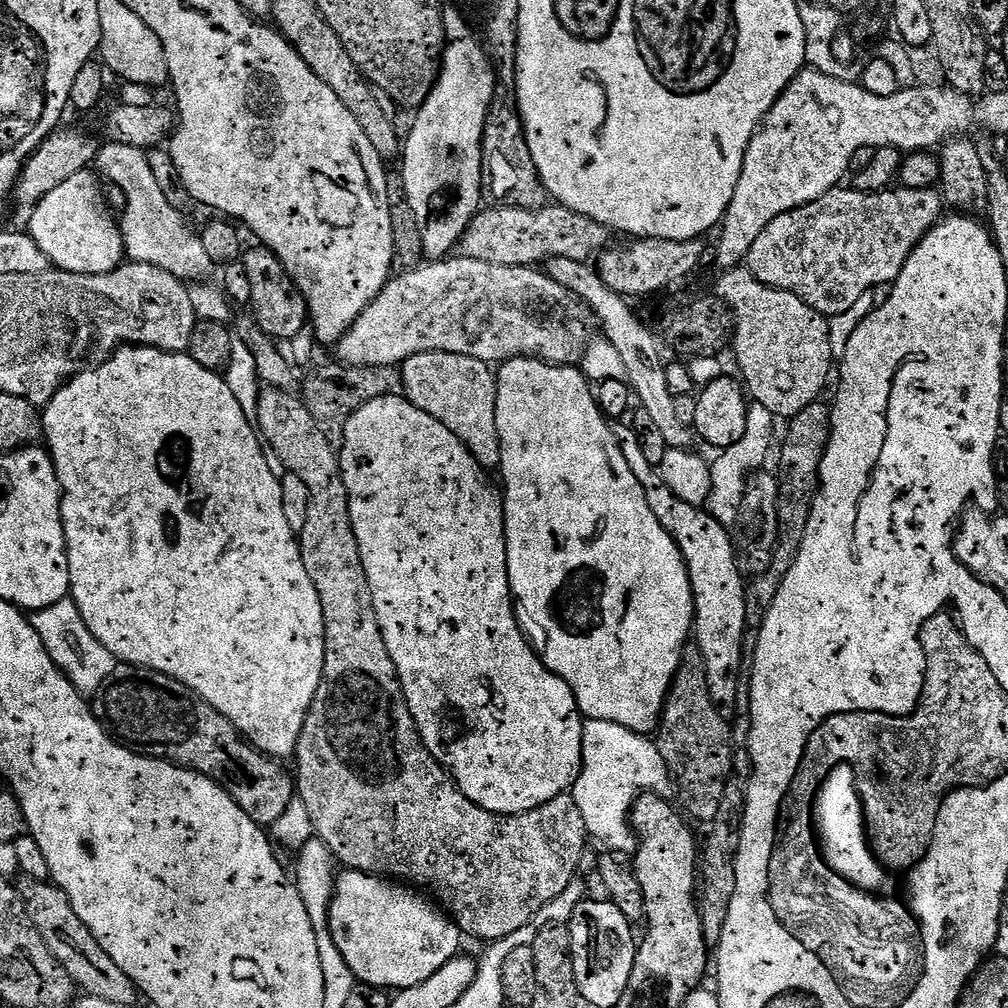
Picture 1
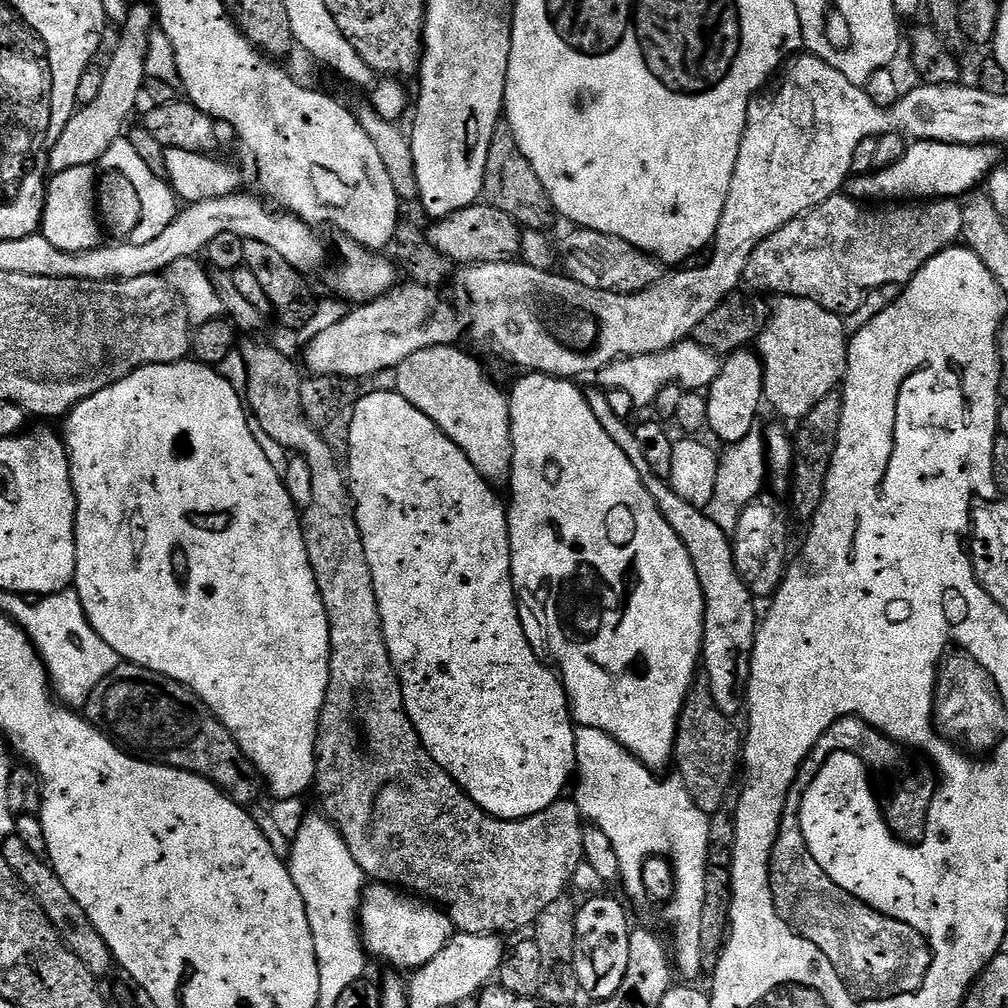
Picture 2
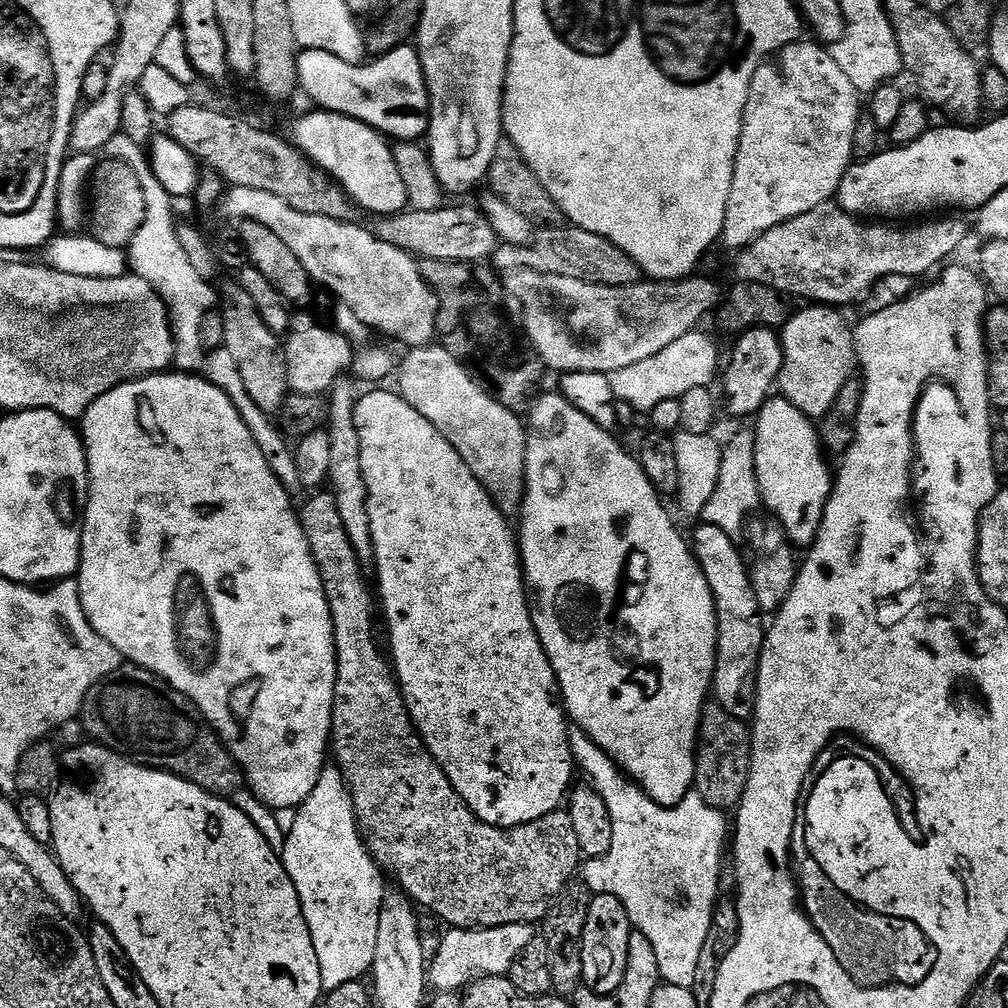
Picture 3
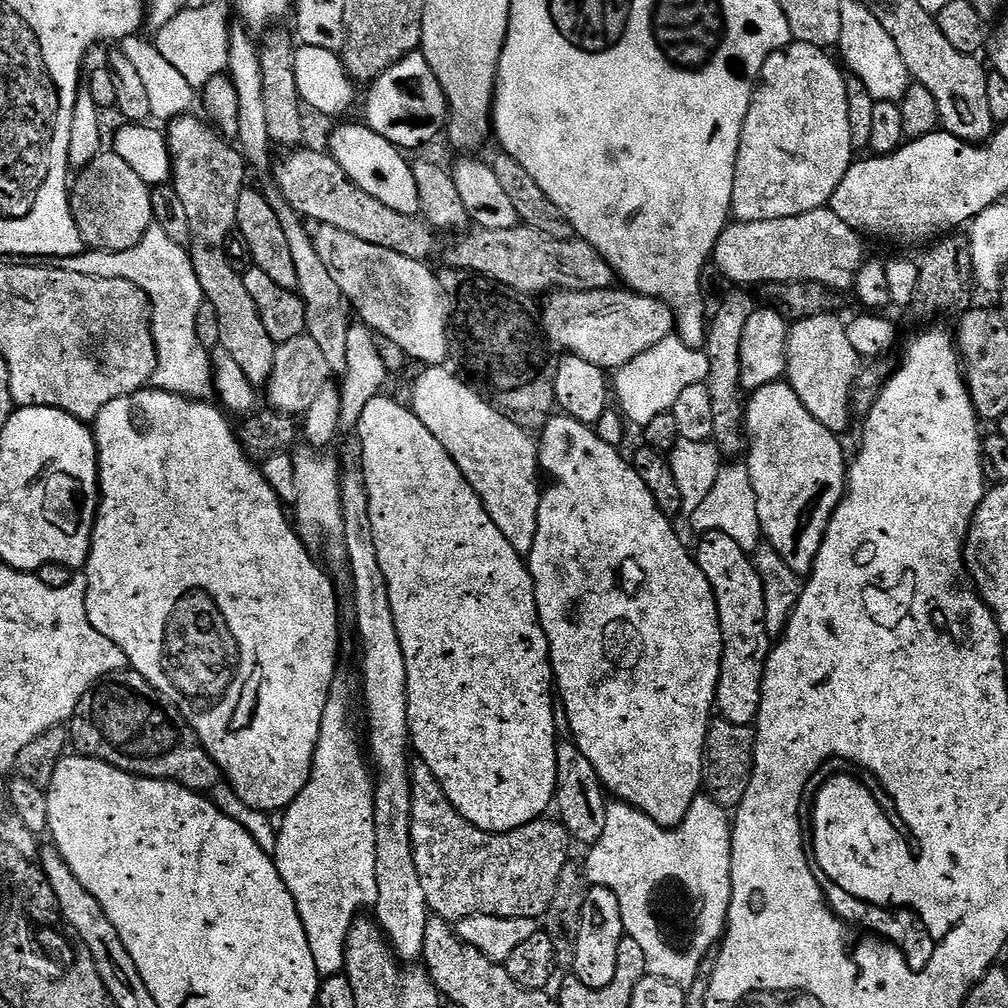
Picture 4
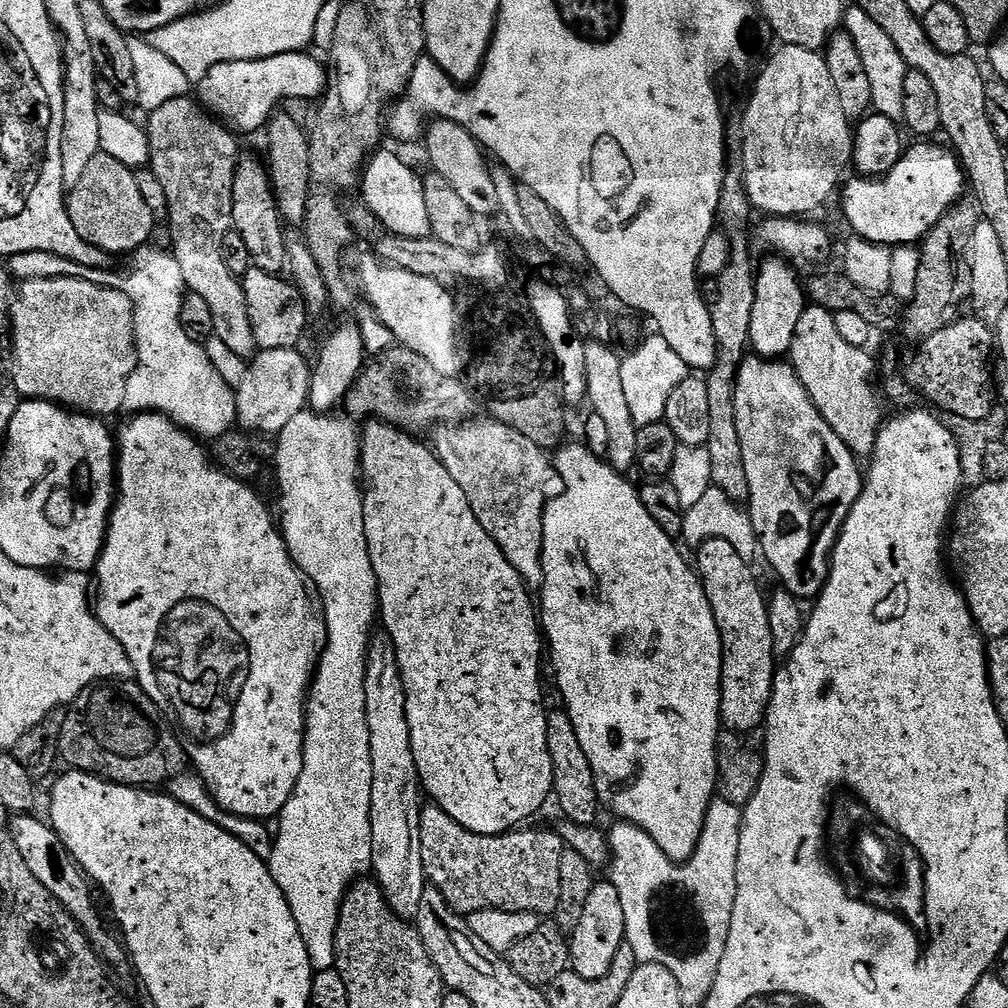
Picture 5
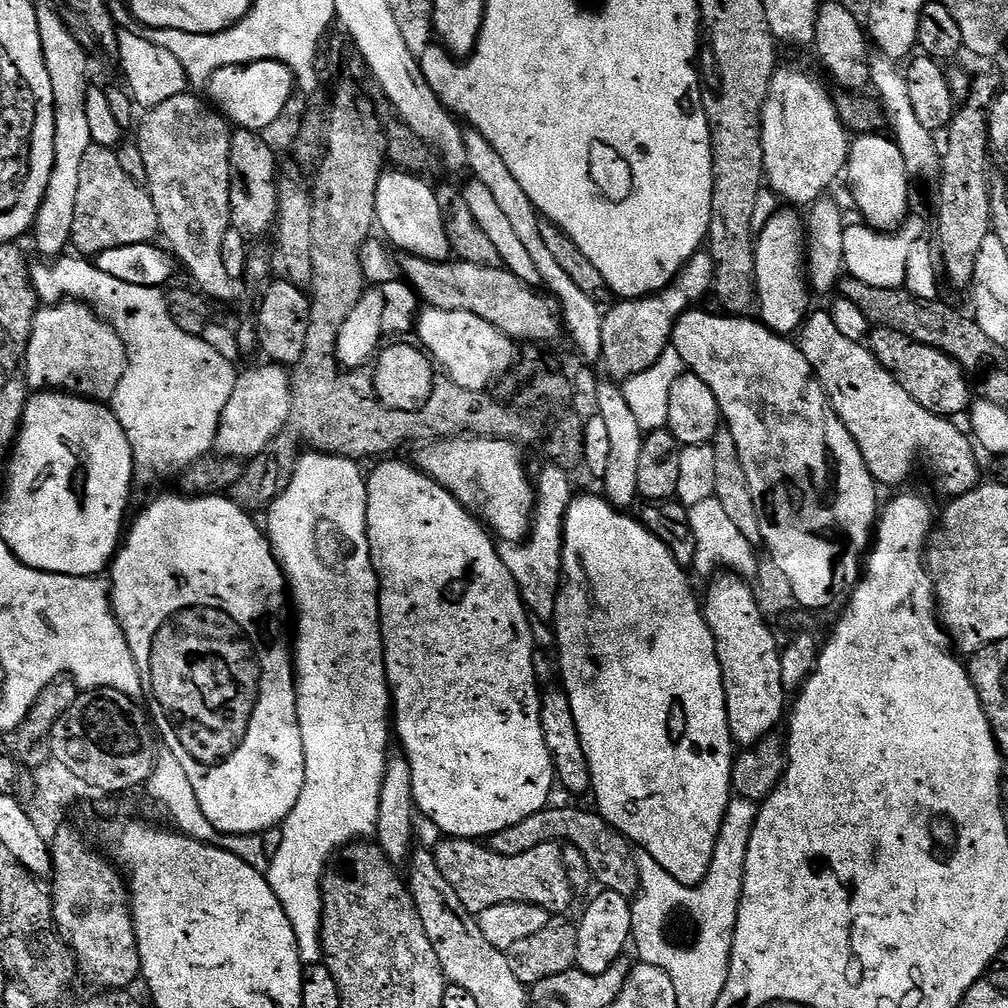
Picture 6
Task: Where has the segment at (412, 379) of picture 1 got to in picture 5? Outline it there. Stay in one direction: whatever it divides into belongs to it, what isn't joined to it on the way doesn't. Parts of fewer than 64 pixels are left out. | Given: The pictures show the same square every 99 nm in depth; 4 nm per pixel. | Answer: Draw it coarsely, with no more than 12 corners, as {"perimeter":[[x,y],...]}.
{"perimeter":[[491,418],[434,451],[529,589],[544,585],[550,456]]}

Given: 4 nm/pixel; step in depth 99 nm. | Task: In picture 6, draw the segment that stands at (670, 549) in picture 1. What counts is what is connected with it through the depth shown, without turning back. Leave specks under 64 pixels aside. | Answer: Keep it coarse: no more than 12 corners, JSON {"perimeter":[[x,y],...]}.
{"perimeter":[[603,495],[556,644],[595,811],[701,884],[733,799],[689,573]]}

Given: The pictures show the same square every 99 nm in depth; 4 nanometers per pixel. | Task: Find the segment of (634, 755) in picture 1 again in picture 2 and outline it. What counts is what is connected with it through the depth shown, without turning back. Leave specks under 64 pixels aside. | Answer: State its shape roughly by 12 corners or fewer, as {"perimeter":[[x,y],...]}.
{"perimeter":[[577,727],[574,799],[645,899],[667,858],[674,968],[702,976],[710,816],[679,778]]}

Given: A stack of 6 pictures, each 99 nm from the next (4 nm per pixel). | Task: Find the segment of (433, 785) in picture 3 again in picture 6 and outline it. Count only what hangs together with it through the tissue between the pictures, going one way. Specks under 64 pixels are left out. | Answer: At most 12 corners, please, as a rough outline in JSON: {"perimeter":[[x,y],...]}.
{"perimeter":[[444,838],[438,870],[478,914],[522,902],[564,914],[574,893],[560,844],[506,858]]}

